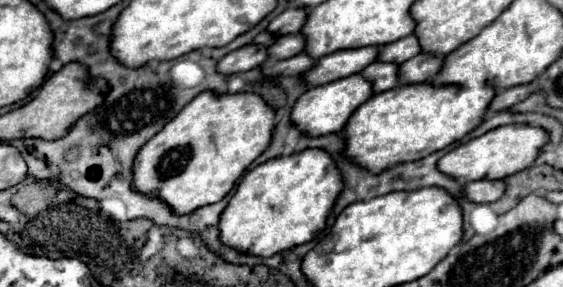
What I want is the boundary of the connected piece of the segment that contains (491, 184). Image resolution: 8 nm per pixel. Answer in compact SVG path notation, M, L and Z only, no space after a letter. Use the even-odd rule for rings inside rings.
M476 180L476 182L468 182L464 186L464 196L470 202L494 202L502 196L504 192L504 182L502 180Z

